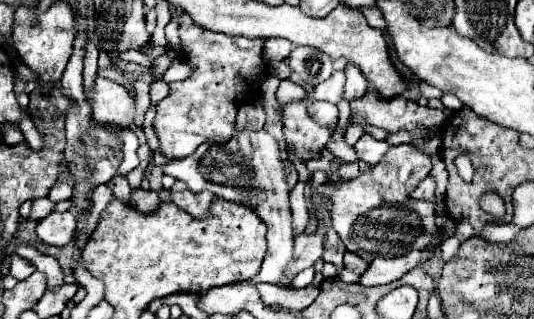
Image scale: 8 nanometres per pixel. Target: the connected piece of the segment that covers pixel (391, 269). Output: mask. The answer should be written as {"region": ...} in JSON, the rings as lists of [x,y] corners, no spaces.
{"region":[[[431,242],[425,252],[409,252],[399,258],[375,258],[369,268],[361,274],[361,284],[363,286],[379,286],[379,284],[389,284],[393,280],[399,280],[403,274],[407,274],[411,268],[415,268],[419,262],[429,258],[429,252],[437,246],[437,242]]]}

